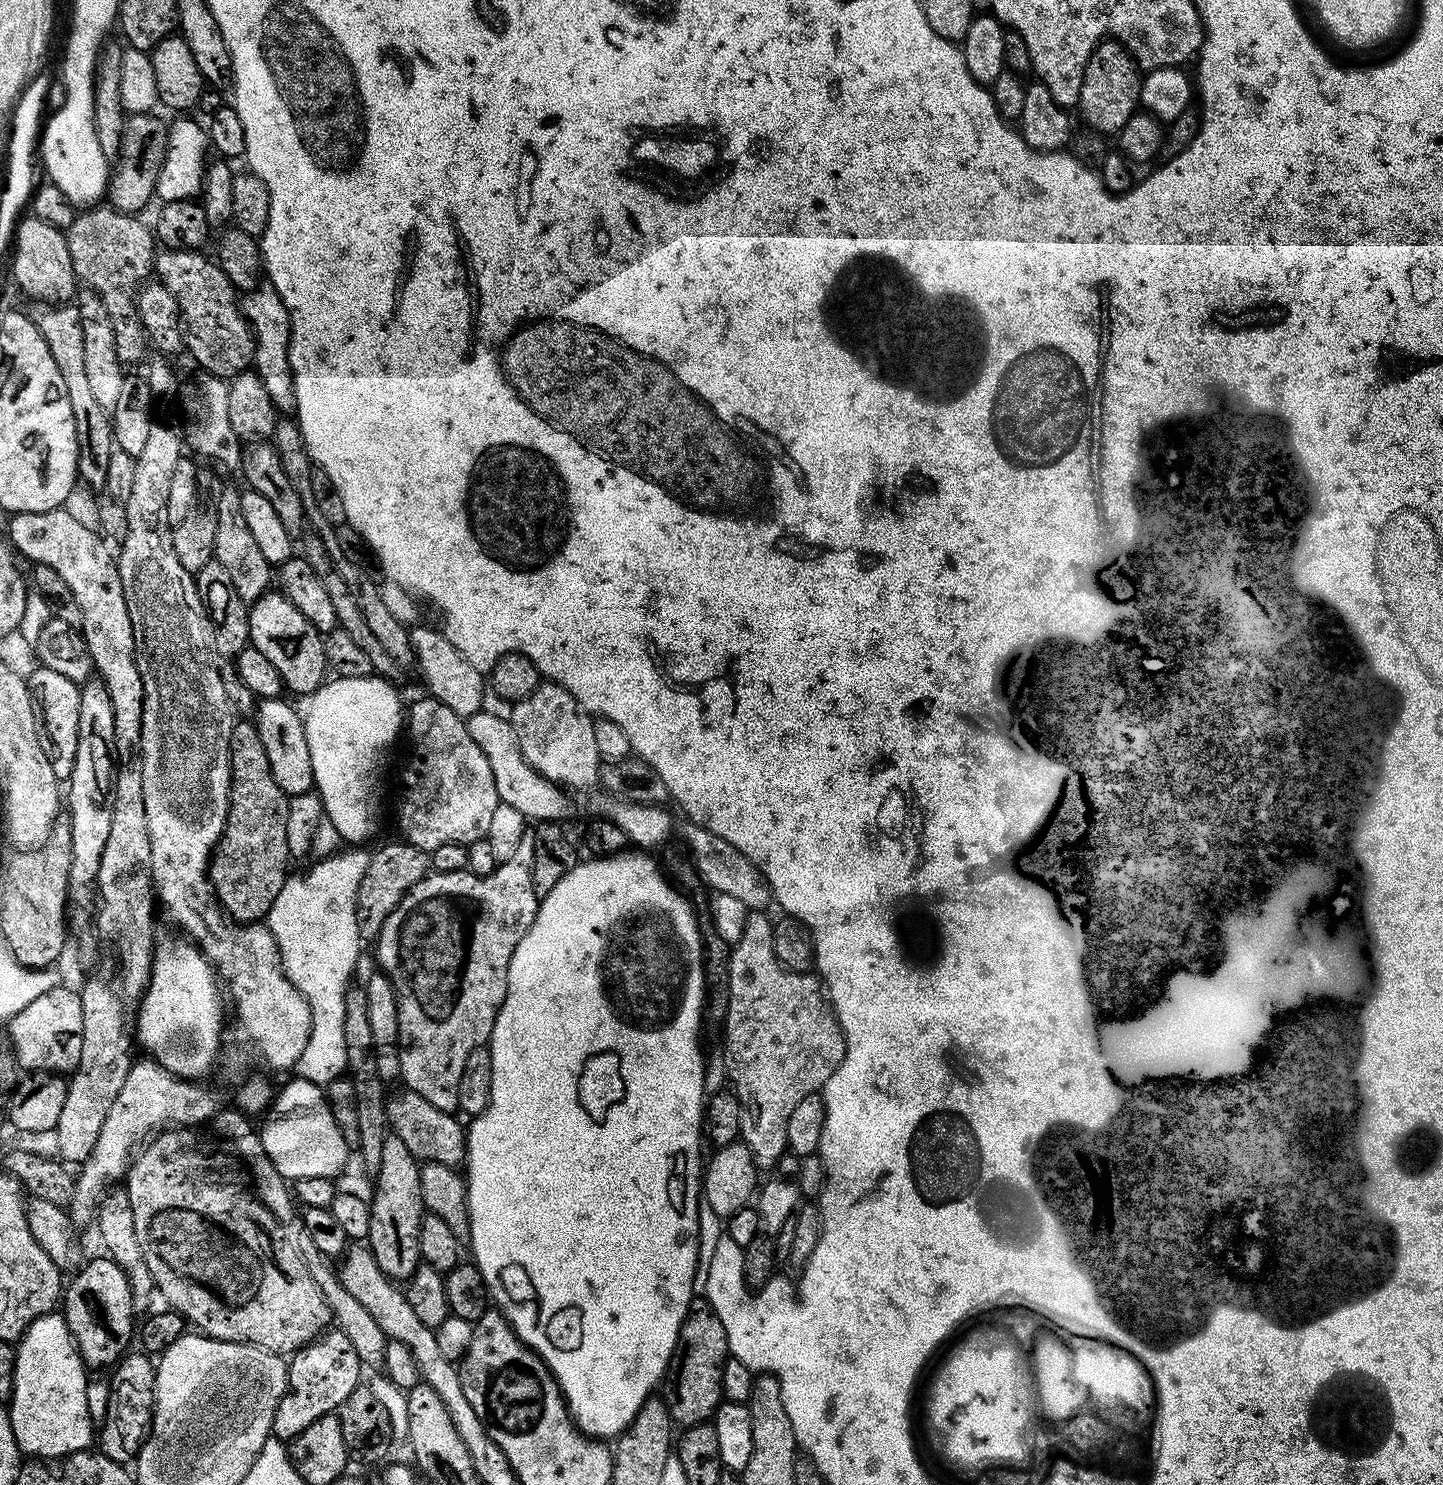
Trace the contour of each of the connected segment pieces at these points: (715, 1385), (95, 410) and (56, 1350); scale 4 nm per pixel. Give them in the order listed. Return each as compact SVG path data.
M714 1315L694 1316L691 1317L692 1325L690 1320L682 1332L684 1357L680 1360L680 1381L676 1384L676 1401L671 1401L670 1404L671 1417L680 1426L711 1421L716 1415L716 1407L722 1403L724 1396L722 1370L729 1355L728 1338Z
M62 304L51 307L36 318L36 325L50 346L51 357L58 366L60 380L70 398L71 412L75 418L76 441L81 456L77 464L77 473L94 488L103 489L106 484L110 452L114 445L114 428L107 409L94 398L86 382L84 327L80 320L80 310L74 304Z
M59 1311L39 1316L15 1345L14 1390L8 1417L21 1453L28 1458L59 1458L94 1444L94 1421L87 1409L89 1369Z

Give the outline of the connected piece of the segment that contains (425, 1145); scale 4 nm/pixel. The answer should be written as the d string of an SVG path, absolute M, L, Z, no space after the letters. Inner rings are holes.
M401 1091L401 1096L389 1095L386 1100L388 1123L395 1139L409 1148L409 1152L417 1161L432 1161L456 1166L466 1156L466 1128L459 1124L449 1113L431 1105L426 1098L411 1091Z

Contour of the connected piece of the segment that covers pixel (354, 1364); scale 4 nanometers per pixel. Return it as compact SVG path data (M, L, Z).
M328 1330L298 1352L291 1353L288 1364L288 1390L278 1402L278 1410L272 1415L272 1436L277 1440L290 1442L310 1422L335 1413L340 1405L358 1386L362 1379L360 1372L362 1357L353 1342L344 1332Z

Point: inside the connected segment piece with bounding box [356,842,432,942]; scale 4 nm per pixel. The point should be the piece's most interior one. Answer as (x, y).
(394, 869)

